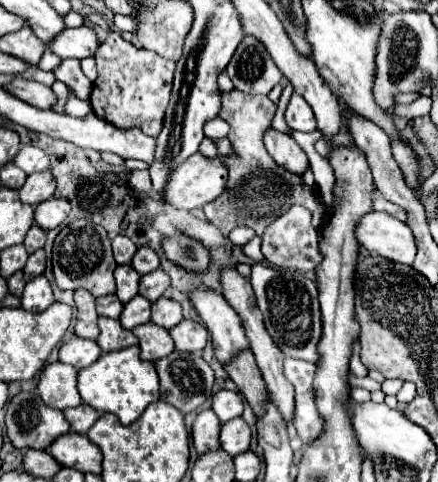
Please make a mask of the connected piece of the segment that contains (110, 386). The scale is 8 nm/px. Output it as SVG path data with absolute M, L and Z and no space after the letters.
M138 347L102 353L94 365L78 373L78 391L86 405L104 413L114 413L122 425L134 423L150 403L160 399L160 385L154 363L142 361Z

